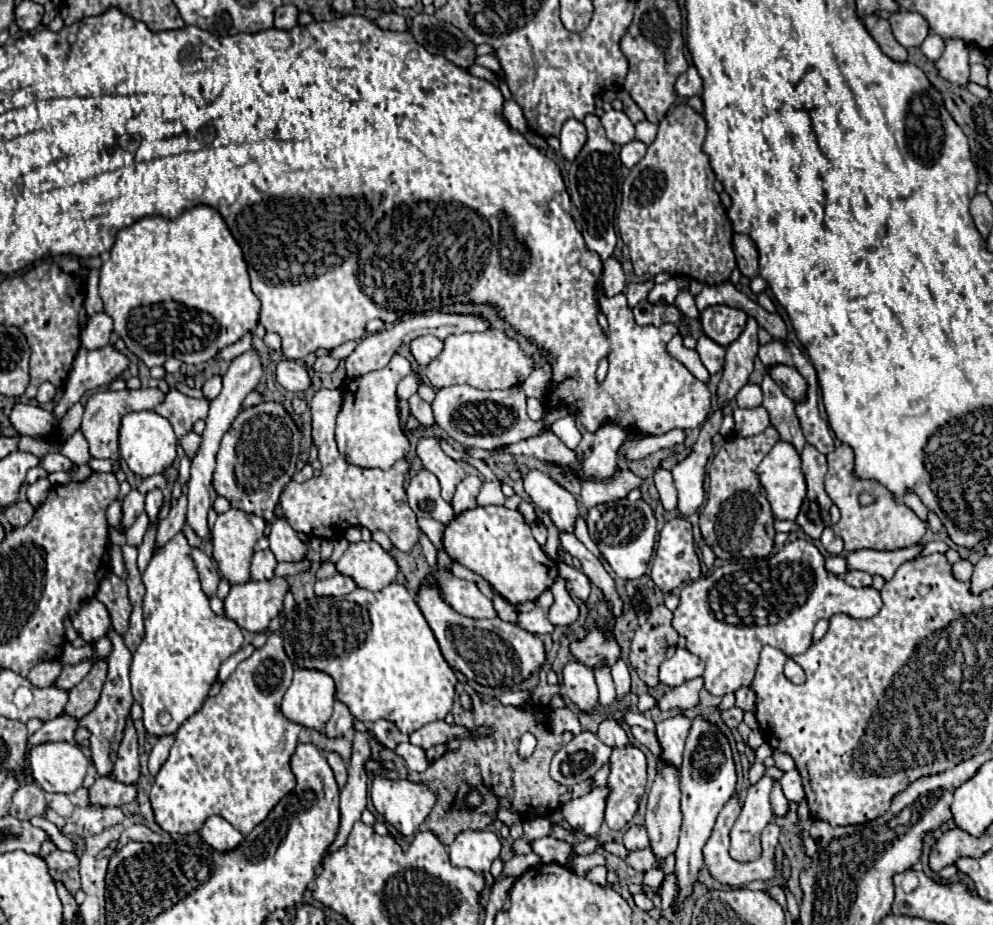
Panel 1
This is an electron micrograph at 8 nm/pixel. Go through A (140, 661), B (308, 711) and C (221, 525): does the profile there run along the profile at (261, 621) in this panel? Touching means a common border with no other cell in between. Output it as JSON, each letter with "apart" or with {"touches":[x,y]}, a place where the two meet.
{"A":{"touches":[234,621]},"B":"apart","C":{"touches":[240,583]}}

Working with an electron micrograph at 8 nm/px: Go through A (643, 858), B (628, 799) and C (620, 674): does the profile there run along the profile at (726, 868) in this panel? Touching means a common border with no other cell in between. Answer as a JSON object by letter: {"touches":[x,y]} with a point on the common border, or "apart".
{"A":"apart","B":"apart","C":"apart"}

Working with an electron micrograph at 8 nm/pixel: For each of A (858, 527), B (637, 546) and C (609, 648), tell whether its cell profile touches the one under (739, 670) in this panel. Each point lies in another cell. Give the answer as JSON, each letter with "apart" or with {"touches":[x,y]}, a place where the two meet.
{"A":"apart","B":"apart","C":"apart"}

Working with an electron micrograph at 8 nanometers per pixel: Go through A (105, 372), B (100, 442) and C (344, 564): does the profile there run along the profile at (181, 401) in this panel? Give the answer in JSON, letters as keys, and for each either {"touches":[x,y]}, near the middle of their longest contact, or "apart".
{"A":"apart","B":{"touches":[160,402]},"C":"apart"}

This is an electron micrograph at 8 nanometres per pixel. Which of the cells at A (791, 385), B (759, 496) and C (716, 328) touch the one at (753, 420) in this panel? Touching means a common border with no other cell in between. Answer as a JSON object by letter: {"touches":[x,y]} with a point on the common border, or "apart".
{"A":"apart","B":{"touches":[750,435]},"C":"apart"}

